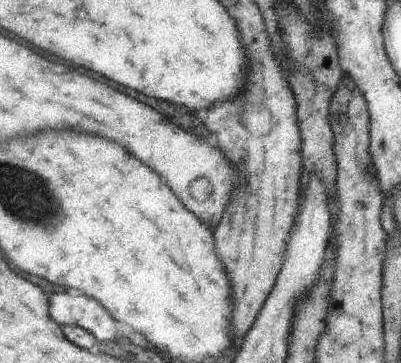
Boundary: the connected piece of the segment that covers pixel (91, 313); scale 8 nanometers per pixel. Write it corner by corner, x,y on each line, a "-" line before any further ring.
59,289
51,295
51,317
61,325
79,325
105,343
117,341
119,329
123,329
99,299
73,291

